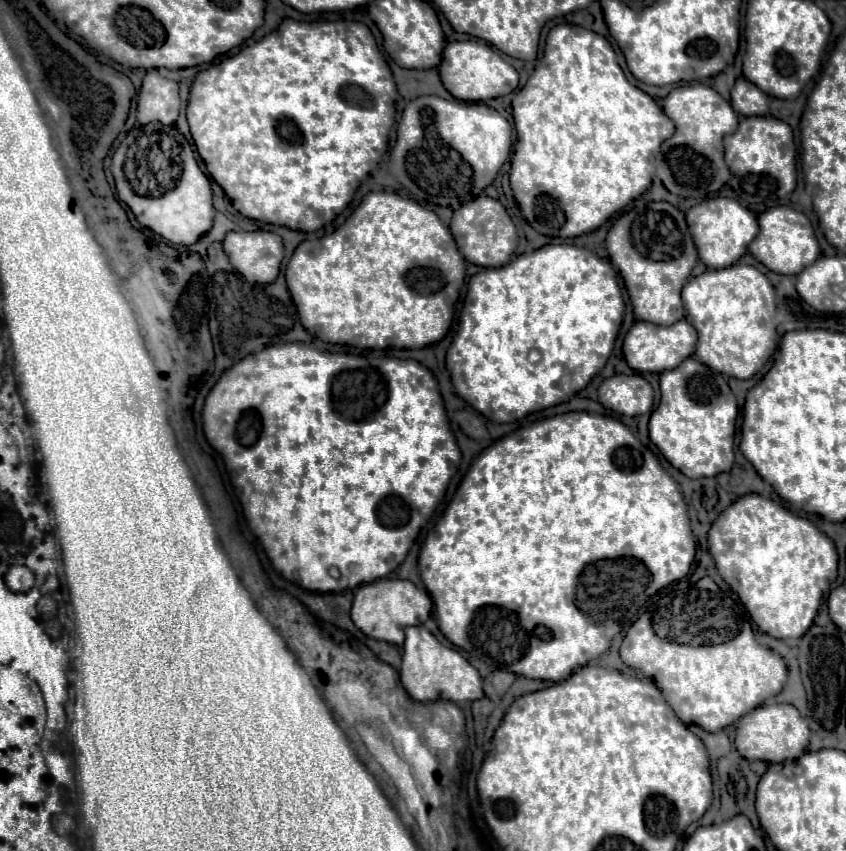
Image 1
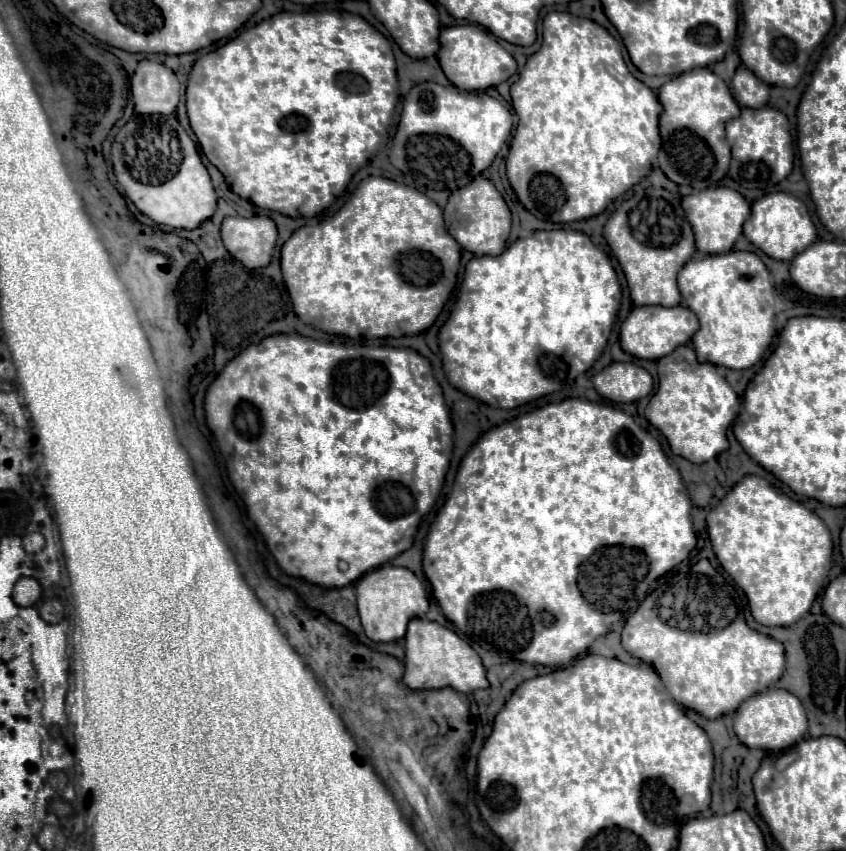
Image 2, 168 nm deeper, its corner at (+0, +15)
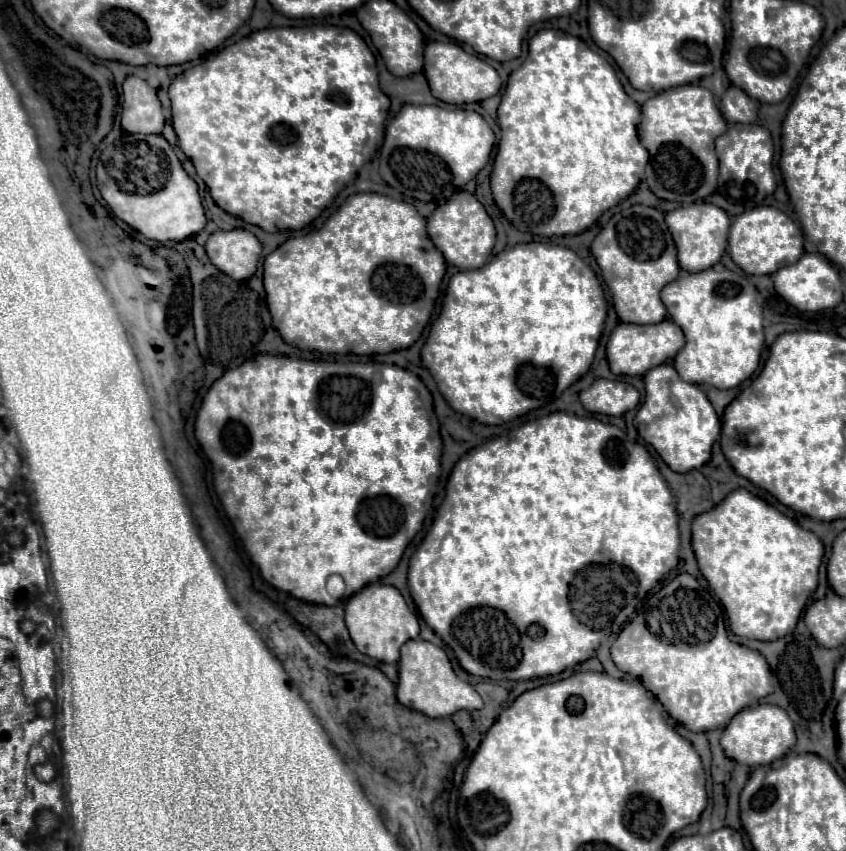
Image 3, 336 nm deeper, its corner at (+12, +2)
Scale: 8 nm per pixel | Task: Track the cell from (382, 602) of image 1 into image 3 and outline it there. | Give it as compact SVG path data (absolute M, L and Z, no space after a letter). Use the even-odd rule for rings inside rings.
M369 584L361 592L353 594L345 604L345 624L357 650L379 662L397 662L399 648L407 640L419 638L417 618L409 612L399 590L385 584Z

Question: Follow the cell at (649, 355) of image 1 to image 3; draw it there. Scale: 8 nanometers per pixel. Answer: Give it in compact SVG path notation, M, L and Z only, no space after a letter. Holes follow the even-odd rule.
M663 320L653 326L637 326L637 324L621 322L613 330L613 334L607 342L609 368L613 374L621 374L621 376L643 376L647 370L651 370L659 364L665 364L667 360L673 360L675 354L683 348L683 344L685 344L683 332L671 320Z

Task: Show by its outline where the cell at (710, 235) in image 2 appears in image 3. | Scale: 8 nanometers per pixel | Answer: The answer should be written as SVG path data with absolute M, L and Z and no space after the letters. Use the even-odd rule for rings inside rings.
M695 202L695 204L667 212L665 222L675 240L677 260L681 270L685 272L707 270L713 264L717 264L717 260L723 256L727 248L727 236L729 236L729 216L719 206L709 202Z

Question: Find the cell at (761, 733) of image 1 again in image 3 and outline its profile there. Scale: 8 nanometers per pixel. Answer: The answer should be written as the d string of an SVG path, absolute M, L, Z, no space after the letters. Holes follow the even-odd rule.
M759 704L753 708L745 708L727 724L721 746L727 758L745 764L745 766L765 766L779 758L783 758L795 746L795 730L789 714L773 704Z

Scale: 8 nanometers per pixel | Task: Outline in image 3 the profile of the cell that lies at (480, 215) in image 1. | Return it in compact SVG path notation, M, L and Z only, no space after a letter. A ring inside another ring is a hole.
M457 192L451 200L447 200L443 206L439 206L429 218L427 218L427 232L435 246L443 252L447 264L453 264L461 270L481 268L495 244L495 226L485 208L479 204L479 200L469 192Z

